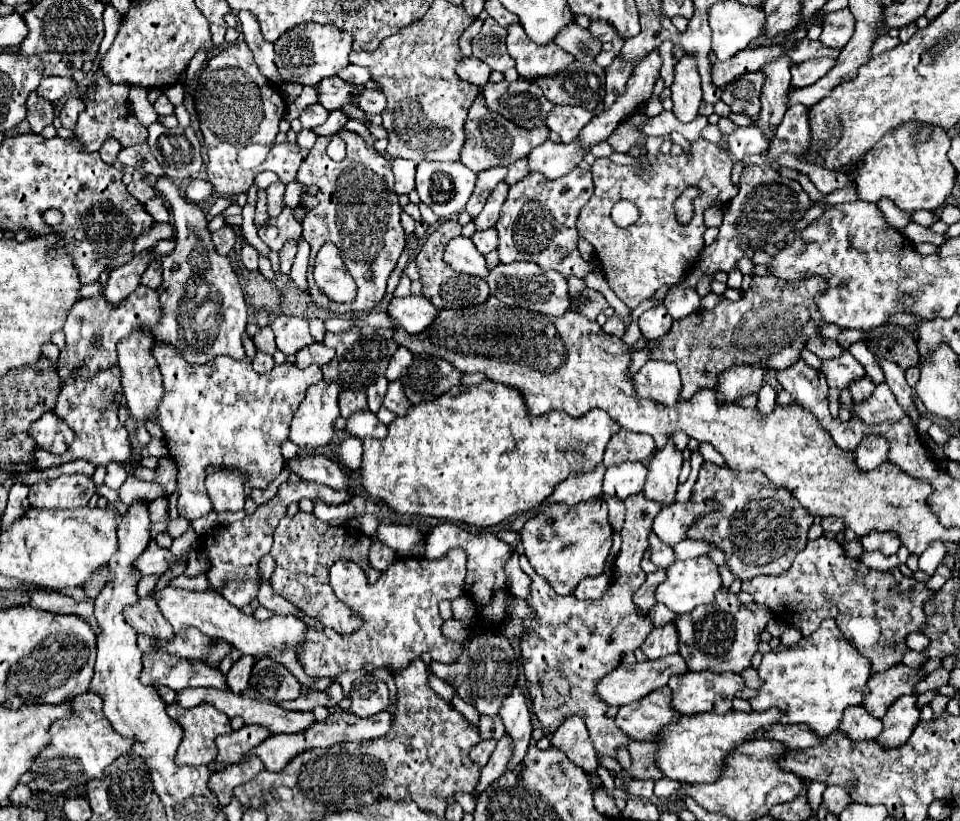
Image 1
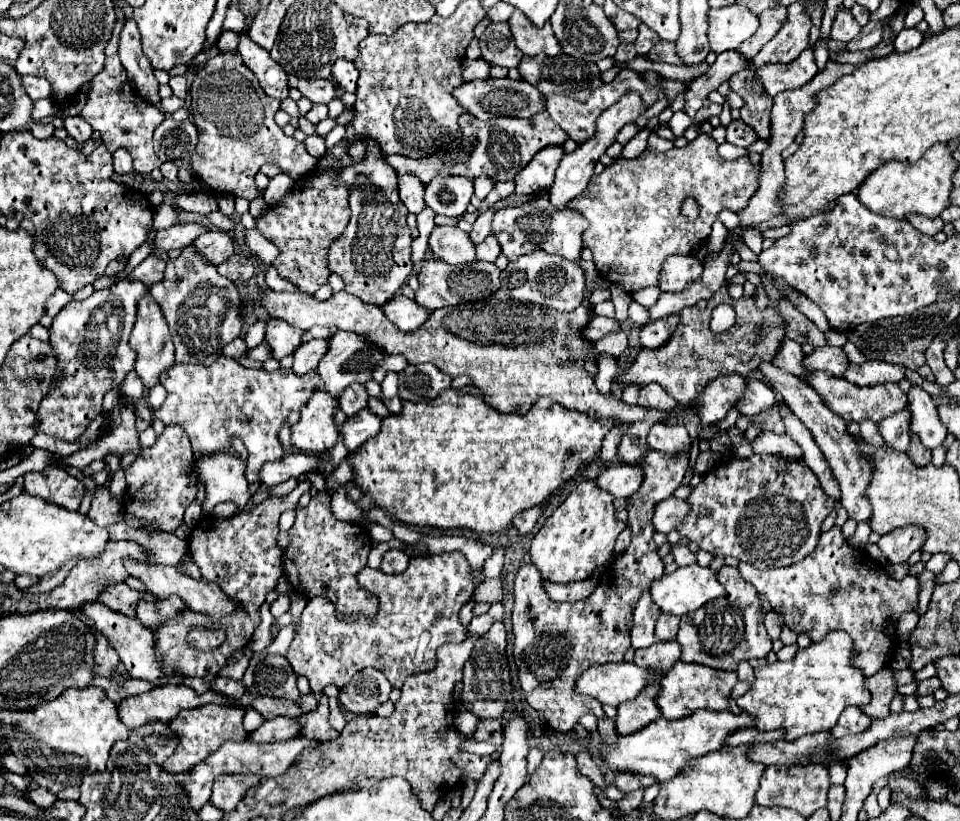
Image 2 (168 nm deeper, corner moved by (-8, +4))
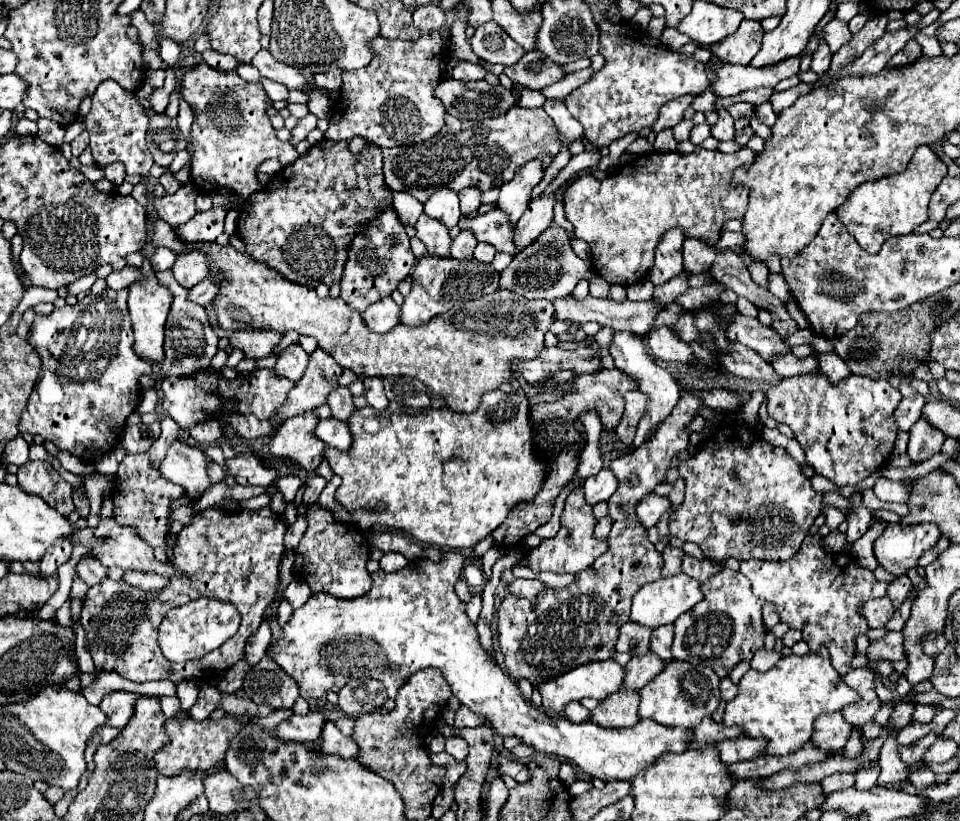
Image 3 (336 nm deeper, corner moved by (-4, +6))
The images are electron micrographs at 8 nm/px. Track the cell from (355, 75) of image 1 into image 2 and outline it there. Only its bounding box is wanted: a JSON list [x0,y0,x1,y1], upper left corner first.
[332,58,358,92]

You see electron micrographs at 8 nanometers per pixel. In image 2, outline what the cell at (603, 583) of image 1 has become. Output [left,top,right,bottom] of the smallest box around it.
[544,580,596,602]

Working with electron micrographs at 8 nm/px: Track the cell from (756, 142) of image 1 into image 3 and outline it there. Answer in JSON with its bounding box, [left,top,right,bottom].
[710,108,736,140]

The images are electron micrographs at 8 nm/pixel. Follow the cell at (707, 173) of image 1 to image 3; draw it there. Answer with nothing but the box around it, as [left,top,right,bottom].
[564,146,756,284]

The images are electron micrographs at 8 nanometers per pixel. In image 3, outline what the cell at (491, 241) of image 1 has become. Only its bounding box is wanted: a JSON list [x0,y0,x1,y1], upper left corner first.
[474,244,496,264]

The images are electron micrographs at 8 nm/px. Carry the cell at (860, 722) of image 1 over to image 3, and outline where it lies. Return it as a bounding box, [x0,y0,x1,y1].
[810,712,852,754]

